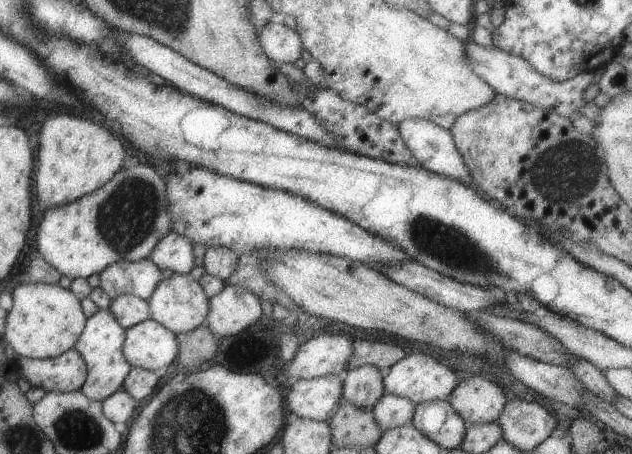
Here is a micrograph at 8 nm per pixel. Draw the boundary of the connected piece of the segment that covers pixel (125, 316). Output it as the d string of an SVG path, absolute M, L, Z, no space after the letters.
M132 294L115 297L111 300L109 310L125 330L147 320L151 314L149 303Z

